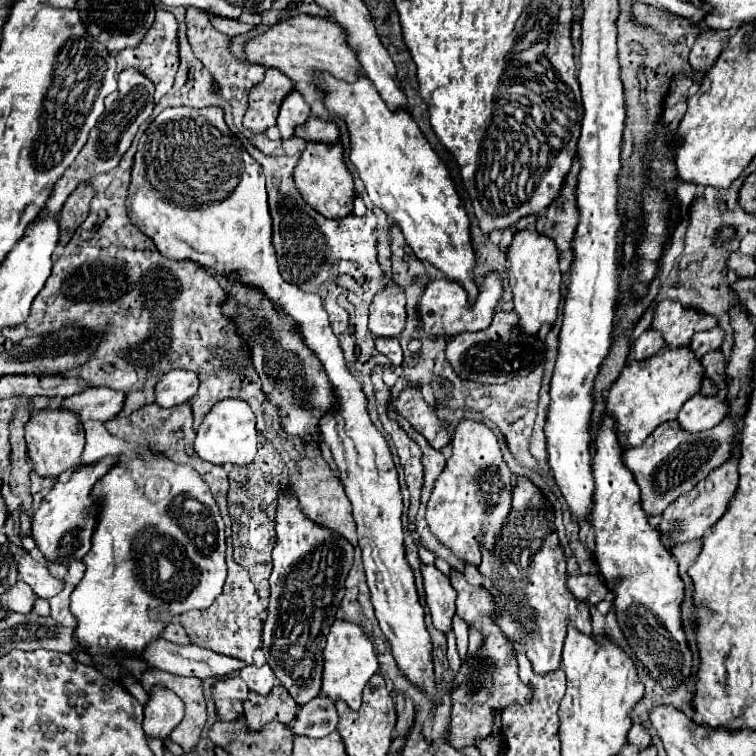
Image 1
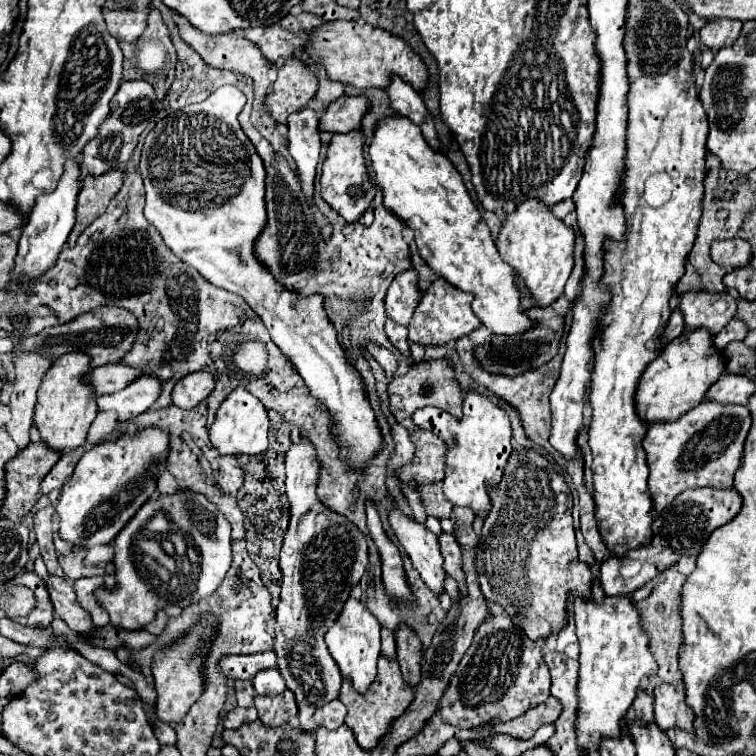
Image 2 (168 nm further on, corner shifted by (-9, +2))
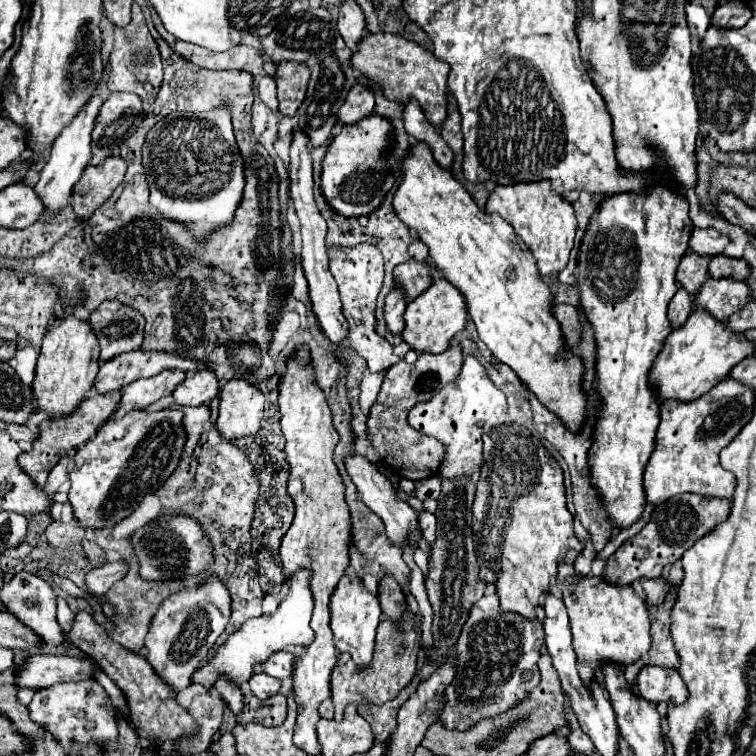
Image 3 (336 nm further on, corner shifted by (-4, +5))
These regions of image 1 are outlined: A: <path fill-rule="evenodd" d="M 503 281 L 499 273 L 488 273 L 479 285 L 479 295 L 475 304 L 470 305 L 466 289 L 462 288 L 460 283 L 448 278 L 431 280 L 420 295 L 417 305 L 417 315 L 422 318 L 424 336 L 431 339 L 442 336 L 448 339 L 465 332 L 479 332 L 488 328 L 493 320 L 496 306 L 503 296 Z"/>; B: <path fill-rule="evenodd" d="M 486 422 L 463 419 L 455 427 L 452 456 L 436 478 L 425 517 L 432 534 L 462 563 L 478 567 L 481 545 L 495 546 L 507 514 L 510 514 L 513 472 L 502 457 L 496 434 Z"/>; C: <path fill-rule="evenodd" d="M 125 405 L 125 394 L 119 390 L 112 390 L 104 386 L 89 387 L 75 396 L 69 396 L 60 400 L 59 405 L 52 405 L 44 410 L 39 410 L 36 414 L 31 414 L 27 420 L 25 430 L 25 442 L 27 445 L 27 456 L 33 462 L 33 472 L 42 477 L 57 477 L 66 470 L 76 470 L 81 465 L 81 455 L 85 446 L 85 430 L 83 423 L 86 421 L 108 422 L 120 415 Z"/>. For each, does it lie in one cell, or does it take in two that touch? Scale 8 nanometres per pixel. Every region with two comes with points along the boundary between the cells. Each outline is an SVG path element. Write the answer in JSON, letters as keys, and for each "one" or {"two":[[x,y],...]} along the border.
{"A":"one","B":"one","C":{"two":[[58,405],[73,411],[82,423]]}}

